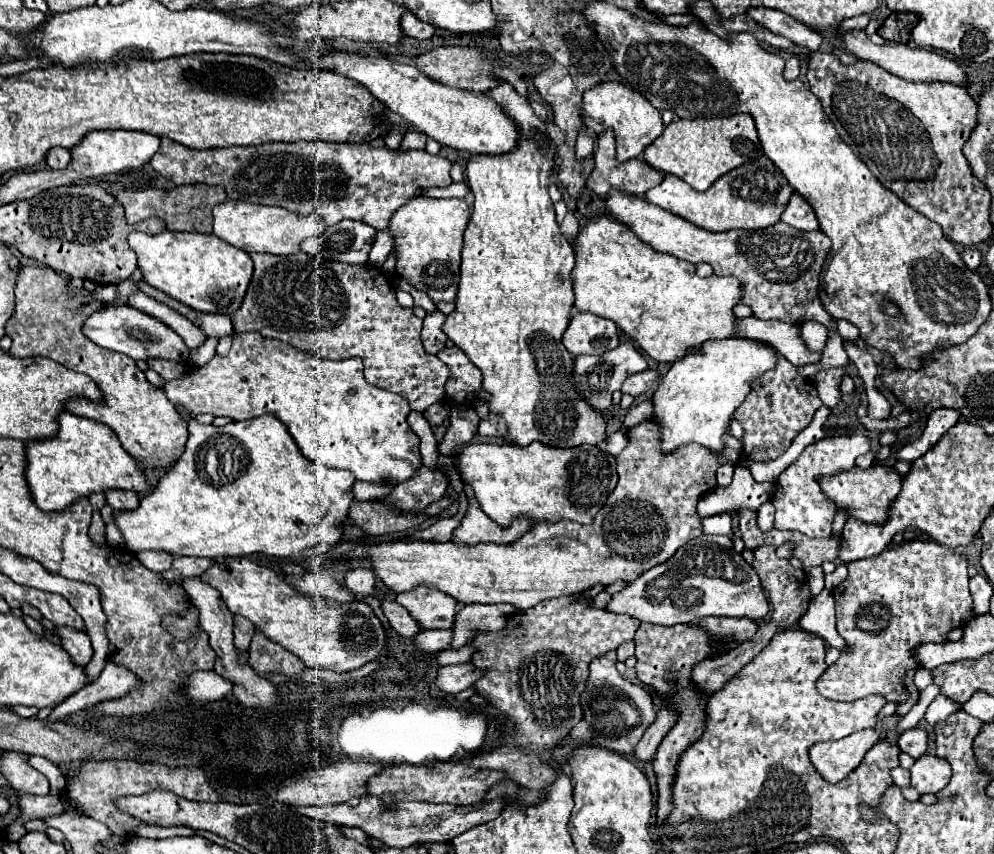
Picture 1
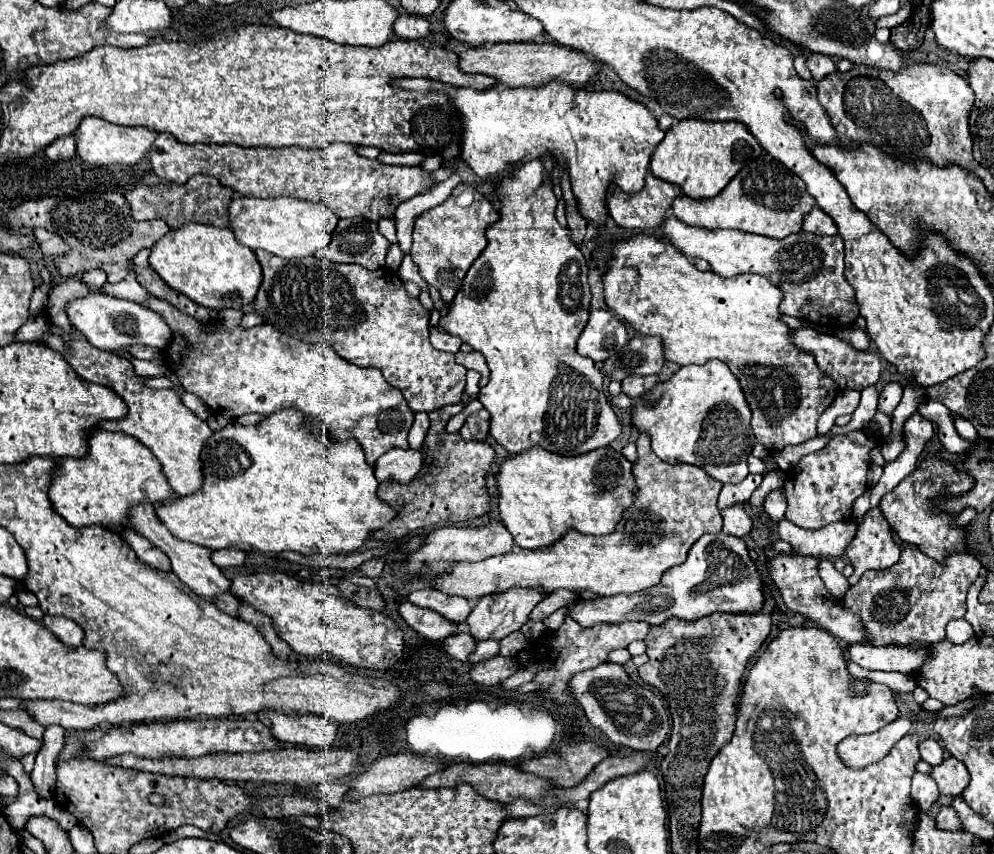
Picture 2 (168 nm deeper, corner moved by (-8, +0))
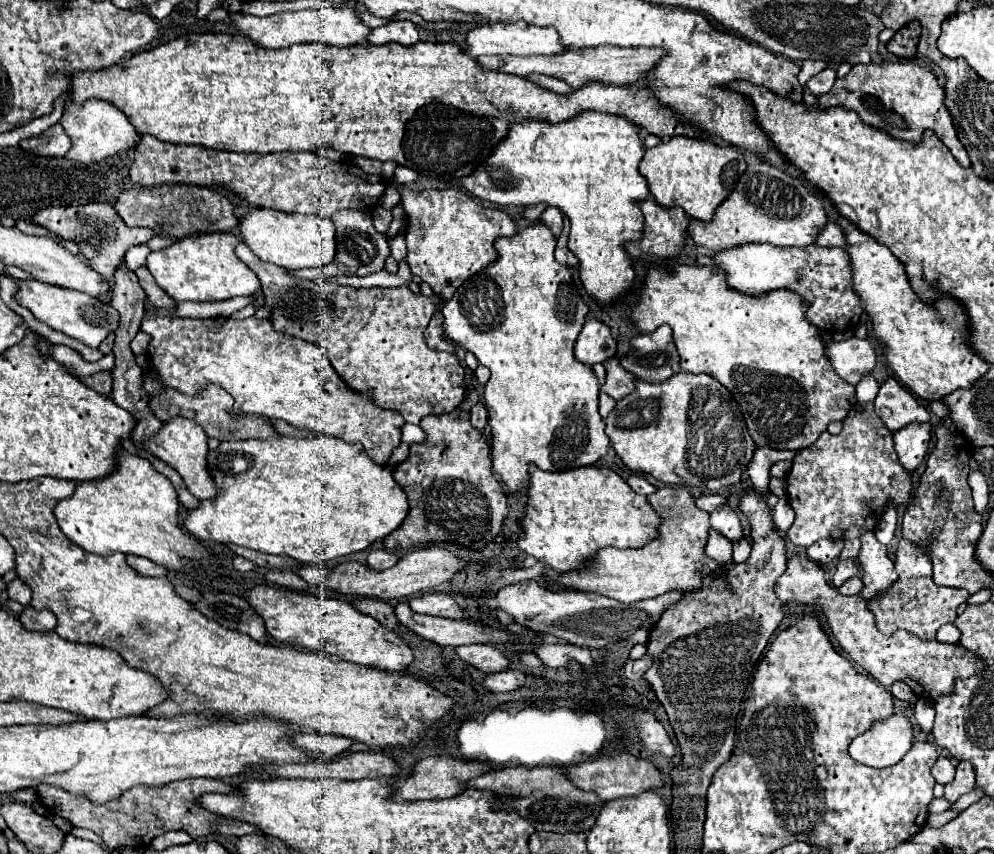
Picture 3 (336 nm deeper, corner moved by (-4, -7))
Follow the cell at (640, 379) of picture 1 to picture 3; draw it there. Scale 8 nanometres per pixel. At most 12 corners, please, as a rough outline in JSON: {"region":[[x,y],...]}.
{"region":[[608,360],[602,390],[622,400],[636,390],[634,376]]}

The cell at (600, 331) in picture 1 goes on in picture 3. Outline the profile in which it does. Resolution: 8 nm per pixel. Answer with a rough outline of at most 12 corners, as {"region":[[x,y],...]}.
{"region":[[588,318],[574,346],[586,366],[616,354],[610,328]]}

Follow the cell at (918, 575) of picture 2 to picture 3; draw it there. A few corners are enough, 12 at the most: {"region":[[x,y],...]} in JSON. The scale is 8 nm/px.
{"region":[[896,550],[898,580],[868,600],[886,636],[936,640],[970,594],[936,586],[928,554]]}

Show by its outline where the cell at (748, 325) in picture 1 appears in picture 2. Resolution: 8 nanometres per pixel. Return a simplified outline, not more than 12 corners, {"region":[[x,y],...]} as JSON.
{"region":[[796,329],[794,343],[812,353],[840,385],[862,391],[880,377],[880,357],[846,339]]}

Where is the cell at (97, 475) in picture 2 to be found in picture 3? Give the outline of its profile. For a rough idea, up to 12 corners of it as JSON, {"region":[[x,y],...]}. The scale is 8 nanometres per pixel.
{"region":[[120,450],[112,474],[56,504],[60,530],[94,554],[182,558],[216,574],[178,526],[178,492]]}

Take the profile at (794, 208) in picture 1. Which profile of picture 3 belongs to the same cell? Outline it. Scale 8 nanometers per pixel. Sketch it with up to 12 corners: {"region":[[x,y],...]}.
{"region":[[828,222],[816,236],[818,246],[844,246],[840,226]]}

